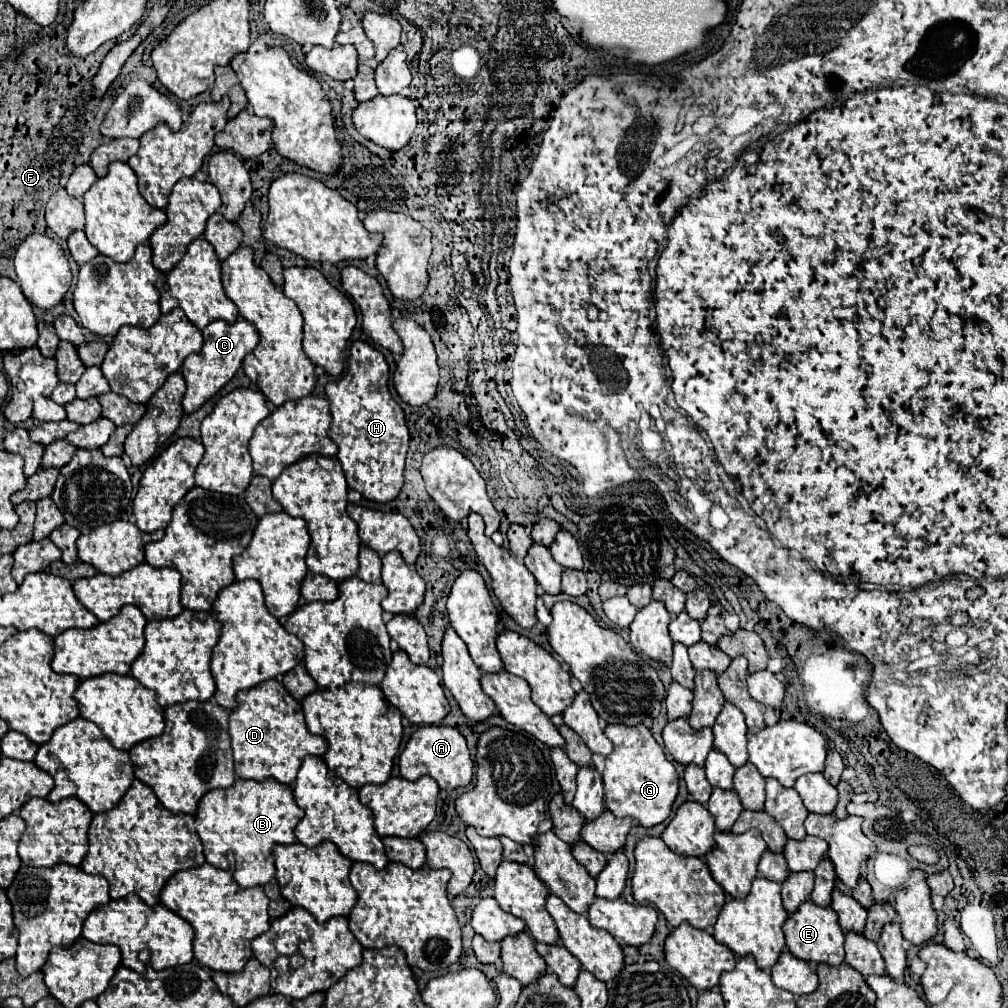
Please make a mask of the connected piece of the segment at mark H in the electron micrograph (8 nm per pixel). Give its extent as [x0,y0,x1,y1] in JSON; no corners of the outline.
[326,342,408,502]

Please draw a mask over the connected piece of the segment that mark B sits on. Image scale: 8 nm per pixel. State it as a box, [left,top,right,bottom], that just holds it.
[196,780,302,886]

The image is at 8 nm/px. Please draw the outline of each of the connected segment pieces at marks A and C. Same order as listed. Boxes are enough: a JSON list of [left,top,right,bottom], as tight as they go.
[[398,726,474,790],[180,318,260,412]]

